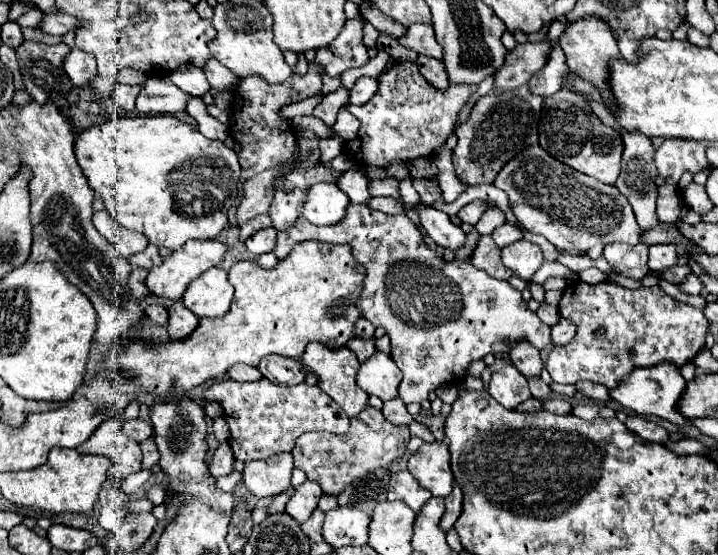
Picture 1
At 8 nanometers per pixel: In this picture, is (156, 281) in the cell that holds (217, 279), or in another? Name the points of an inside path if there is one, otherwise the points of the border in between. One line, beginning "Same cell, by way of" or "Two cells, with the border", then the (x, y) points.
Two cells, with the border (183, 299), (183, 294), (185, 294), (190, 283), (195, 278), (198, 278), (203, 272), (211, 268), (220, 267)

